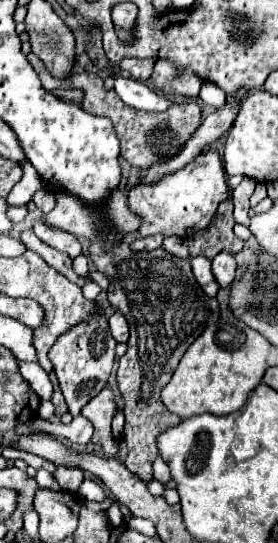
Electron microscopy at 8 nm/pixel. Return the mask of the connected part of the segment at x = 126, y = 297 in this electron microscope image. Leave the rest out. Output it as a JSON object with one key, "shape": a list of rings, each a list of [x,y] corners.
{"shape":[[[121,241],[115,249],[109,253],[103,253],[103,249],[97,243],[91,243],[91,259],[99,271],[103,271],[109,277],[109,289],[107,289],[107,299],[117,311],[121,311],[129,323],[131,337],[127,341],[127,353],[119,359],[119,371],[117,371],[117,383],[119,391],[125,401],[125,435],[123,441],[129,447],[129,455],[125,459],[125,465],[131,473],[139,475],[145,483],[153,481],[153,461],[159,457],[157,449],[157,437],[163,433],[163,429],[177,425],[181,419],[173,415],[161,401],[161,391],[169,383],[173,371],[177,369],[183,353],[189,349],[189,345],[205,331],[205,327],[217,323],[219,319],[219,305],[217,299],[211,299],[199,289],[199,283],[195,281],[191,273],[189,261],[183,261],[179,257],[171,257],[163,247],[157,251],[137,251],[133,257],[133,251],[125,241]]]}

